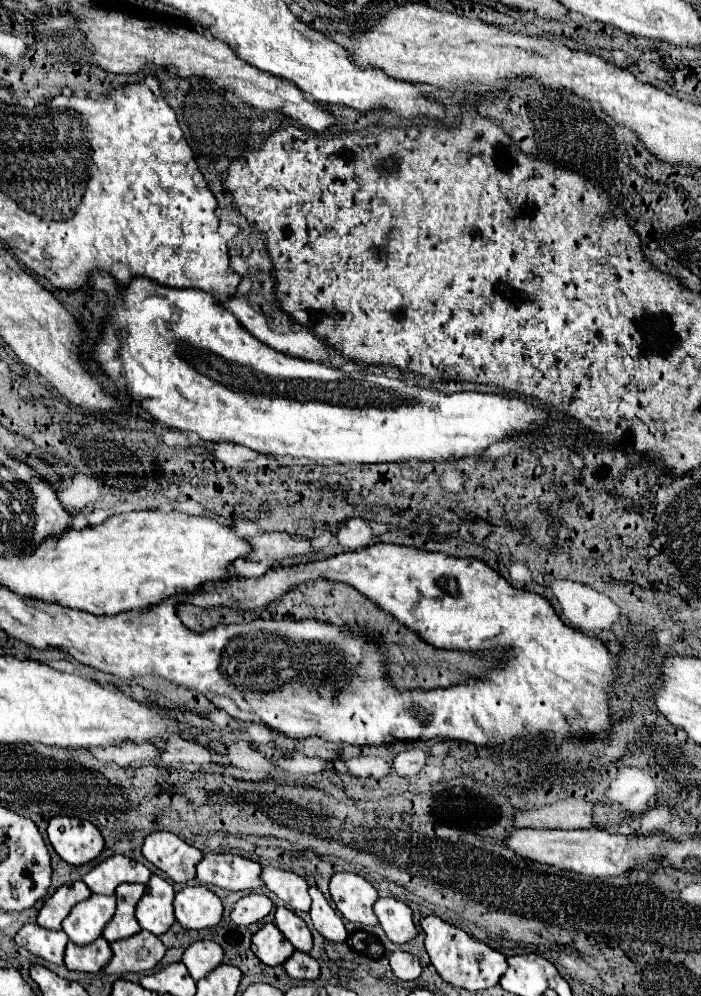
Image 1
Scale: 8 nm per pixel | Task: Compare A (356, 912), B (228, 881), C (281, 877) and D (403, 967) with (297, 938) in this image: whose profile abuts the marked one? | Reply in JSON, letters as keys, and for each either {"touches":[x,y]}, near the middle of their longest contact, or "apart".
{"A":"apart","B":"apart","C":{"touches":[289,908]},"D":"apart"}

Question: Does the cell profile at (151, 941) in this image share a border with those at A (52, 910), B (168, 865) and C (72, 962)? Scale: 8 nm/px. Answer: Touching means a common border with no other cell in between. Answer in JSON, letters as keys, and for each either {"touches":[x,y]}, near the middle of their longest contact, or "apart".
{"A":"apart","B":"apart","C":{"touches":[111,957]}}

